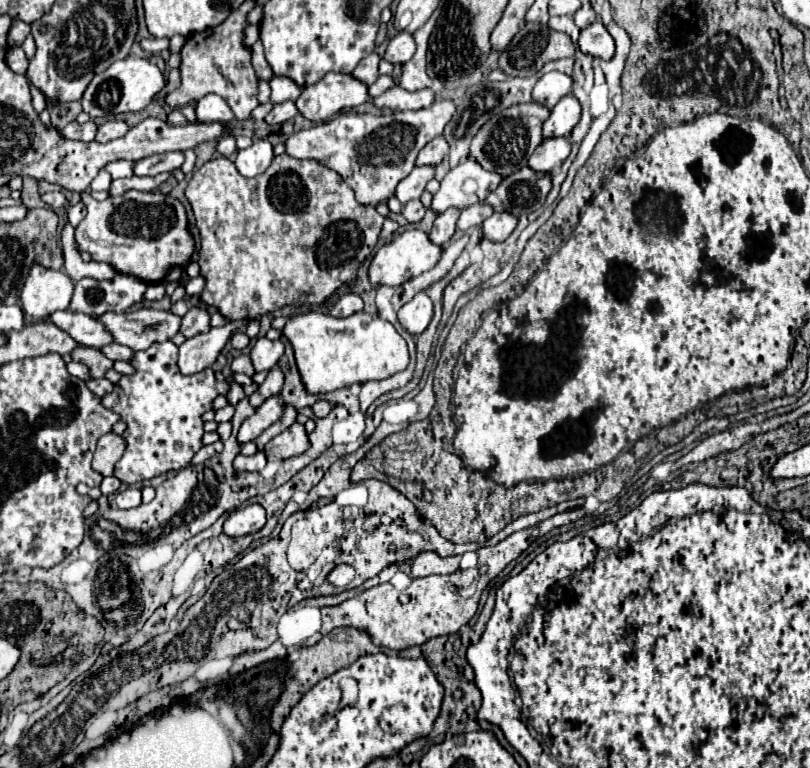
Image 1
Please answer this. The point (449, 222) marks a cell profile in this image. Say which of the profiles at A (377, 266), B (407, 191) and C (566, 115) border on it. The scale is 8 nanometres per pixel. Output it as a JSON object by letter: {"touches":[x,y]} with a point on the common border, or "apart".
{"A":{"touches":[433,242]},"B":"apart","C":"apart"}

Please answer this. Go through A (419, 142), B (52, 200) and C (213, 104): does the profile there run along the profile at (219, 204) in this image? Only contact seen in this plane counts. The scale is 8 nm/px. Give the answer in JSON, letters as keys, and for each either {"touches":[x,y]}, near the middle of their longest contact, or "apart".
{"A":{"touches":[333,171]},"B":"apart","C":"apart"}

